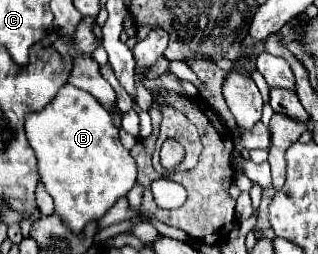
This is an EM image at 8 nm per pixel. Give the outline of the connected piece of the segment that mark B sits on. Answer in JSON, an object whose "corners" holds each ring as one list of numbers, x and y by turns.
{"corners":[[66,84,56,98,42,110,26,114,26,136,34,148,38,160,38,176,46,192,52,196,56,214,68,224,72,232,80,232,86,222,102,218,120,196,126,196,128,190,136,184,136,164,130,152,120,144,118,130,112,124,110,114,100,106,100,102,72,84]]}

